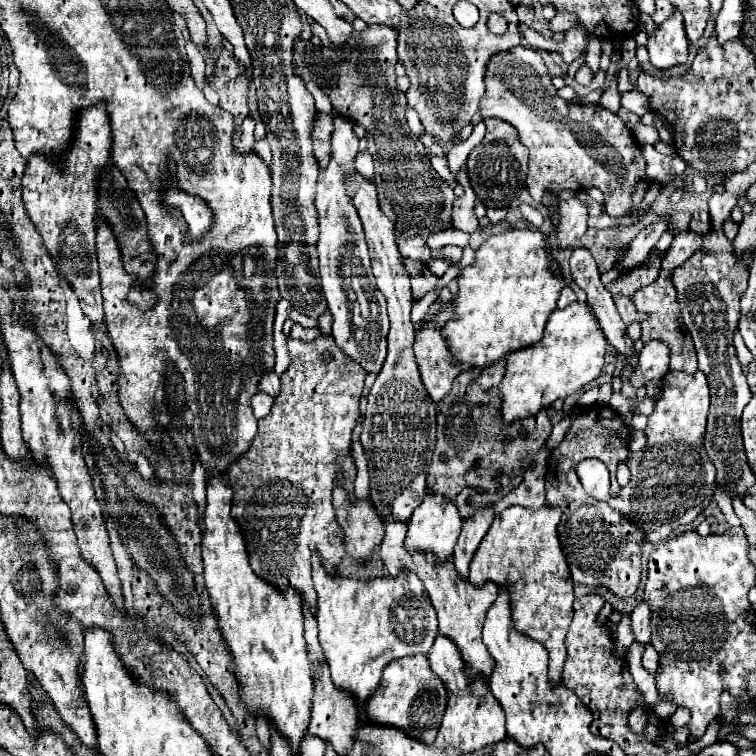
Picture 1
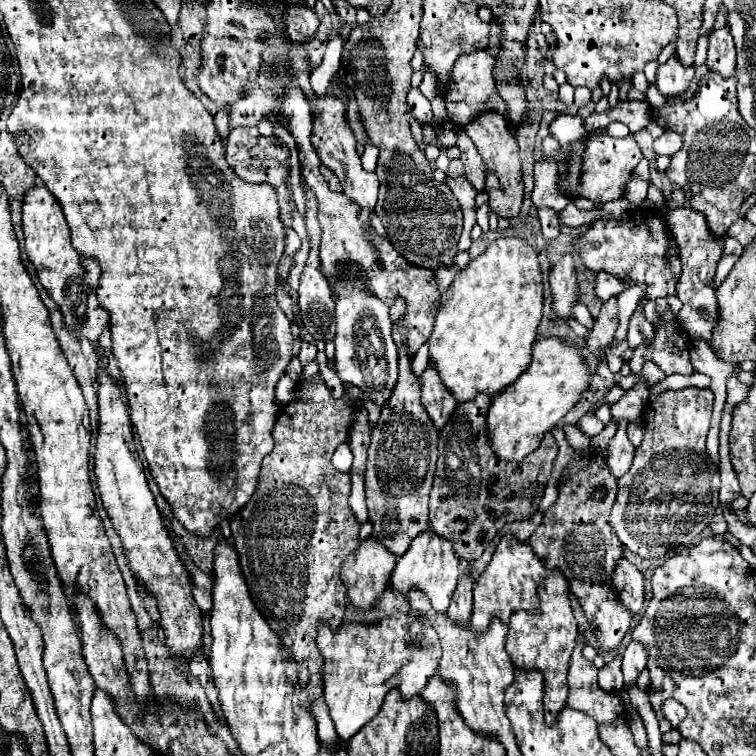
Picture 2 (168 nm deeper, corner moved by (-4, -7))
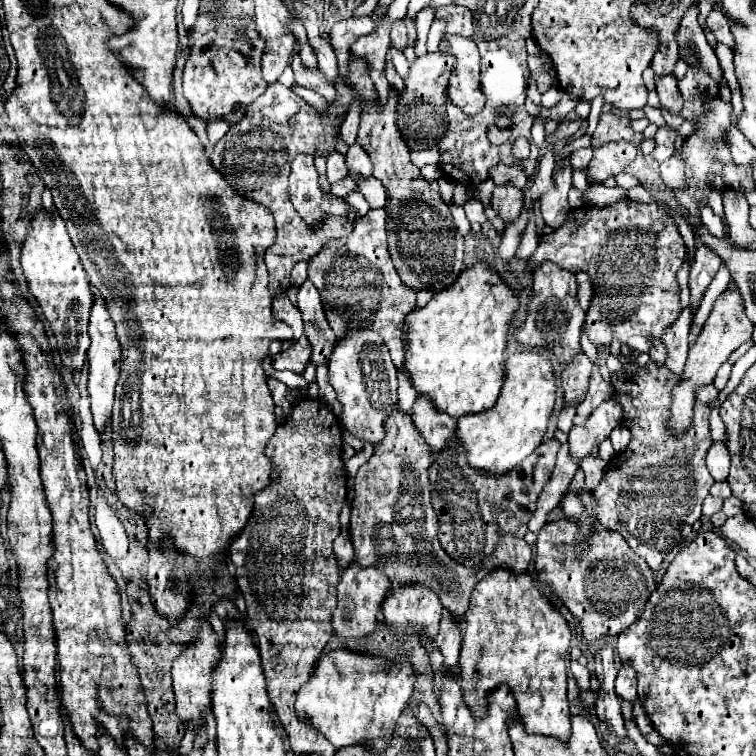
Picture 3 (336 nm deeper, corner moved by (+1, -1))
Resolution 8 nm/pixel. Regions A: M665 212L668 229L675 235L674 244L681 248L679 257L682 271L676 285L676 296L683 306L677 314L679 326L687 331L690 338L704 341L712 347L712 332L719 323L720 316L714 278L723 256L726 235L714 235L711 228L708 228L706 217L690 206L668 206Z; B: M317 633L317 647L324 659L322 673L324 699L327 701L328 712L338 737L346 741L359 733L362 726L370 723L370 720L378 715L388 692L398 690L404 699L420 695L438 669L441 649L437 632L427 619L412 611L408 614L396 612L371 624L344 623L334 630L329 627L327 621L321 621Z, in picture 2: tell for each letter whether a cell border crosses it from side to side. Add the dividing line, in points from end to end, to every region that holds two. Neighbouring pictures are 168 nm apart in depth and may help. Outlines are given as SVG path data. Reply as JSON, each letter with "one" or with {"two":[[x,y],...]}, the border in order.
{"A":"one","B":"one"}

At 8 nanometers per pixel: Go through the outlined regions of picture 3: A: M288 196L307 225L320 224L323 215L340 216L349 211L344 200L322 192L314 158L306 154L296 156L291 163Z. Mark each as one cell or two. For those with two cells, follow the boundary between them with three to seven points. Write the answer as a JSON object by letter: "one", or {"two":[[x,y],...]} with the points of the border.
{"A":"one"}

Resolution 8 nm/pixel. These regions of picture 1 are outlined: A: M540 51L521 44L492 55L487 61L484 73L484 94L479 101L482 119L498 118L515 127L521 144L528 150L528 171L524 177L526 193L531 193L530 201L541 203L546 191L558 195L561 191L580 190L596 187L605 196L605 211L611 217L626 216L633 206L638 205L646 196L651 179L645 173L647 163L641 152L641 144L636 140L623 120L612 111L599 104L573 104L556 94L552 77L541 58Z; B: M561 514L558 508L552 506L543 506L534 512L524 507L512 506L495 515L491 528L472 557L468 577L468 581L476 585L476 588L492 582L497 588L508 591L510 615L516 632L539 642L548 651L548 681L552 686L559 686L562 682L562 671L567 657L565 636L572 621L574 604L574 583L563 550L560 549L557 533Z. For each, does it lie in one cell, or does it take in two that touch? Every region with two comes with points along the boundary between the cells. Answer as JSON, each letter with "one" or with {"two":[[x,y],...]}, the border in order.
{"A":"one","B":"one"}

